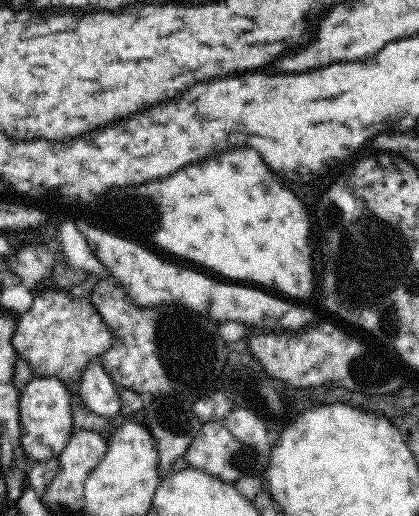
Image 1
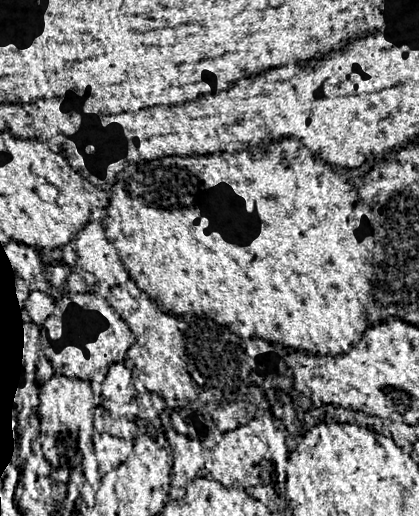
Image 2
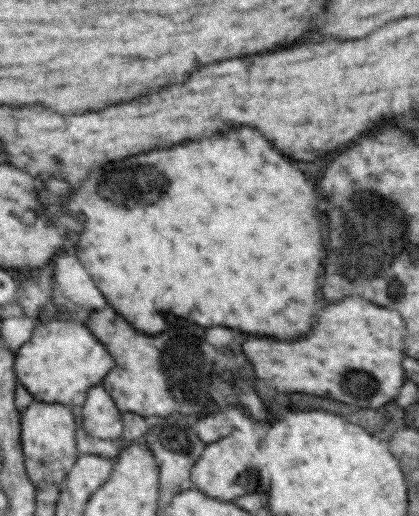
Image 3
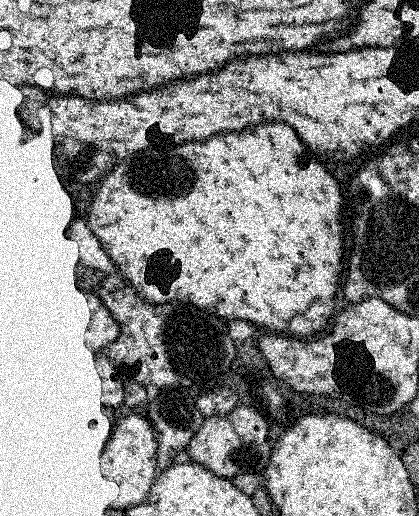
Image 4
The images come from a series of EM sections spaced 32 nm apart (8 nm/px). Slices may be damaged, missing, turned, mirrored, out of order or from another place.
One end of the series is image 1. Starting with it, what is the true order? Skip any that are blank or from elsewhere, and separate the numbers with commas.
1, 4, 3, 2

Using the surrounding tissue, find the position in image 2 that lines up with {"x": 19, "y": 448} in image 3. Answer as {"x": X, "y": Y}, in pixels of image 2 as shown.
{"x": 35, "y": 423}

